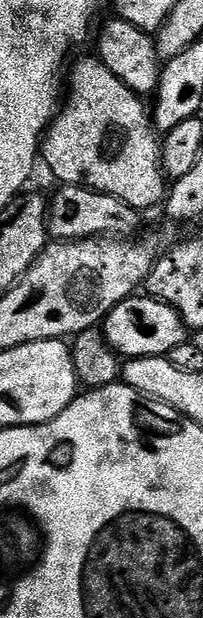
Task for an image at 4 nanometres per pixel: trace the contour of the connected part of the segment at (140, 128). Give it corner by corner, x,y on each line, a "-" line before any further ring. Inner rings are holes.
95,55
84,56
76,65
74,64
71,65
70,73
66,78
66,99
63,101
62,107
57,111
55,119
52,120
52,125
48,127
47,132
42,137
43,167
45,164
52,171
53,178
60,180
56,182
61,185
73,184
79,188
89,188
91,192
101,192
107,196
113,196
122,202
126,202
129,208
145,210
144,208
152,208
155,204
156,207
163,205
166,199
166,175
161,162
162,140
152,123
149,109
147,107
144,109
145,101
137,96
134,90
130,90
130,86
126,86
118,78
114,78
114,74
110,74
110,70
106,70
104,63

